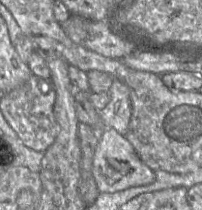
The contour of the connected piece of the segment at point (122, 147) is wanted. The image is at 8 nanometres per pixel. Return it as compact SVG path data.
M102 127L99 131L99 142L96 147L92 174L100 193L114 193L131 187L151 184L155 173L136 154L127 138L114 128Z

